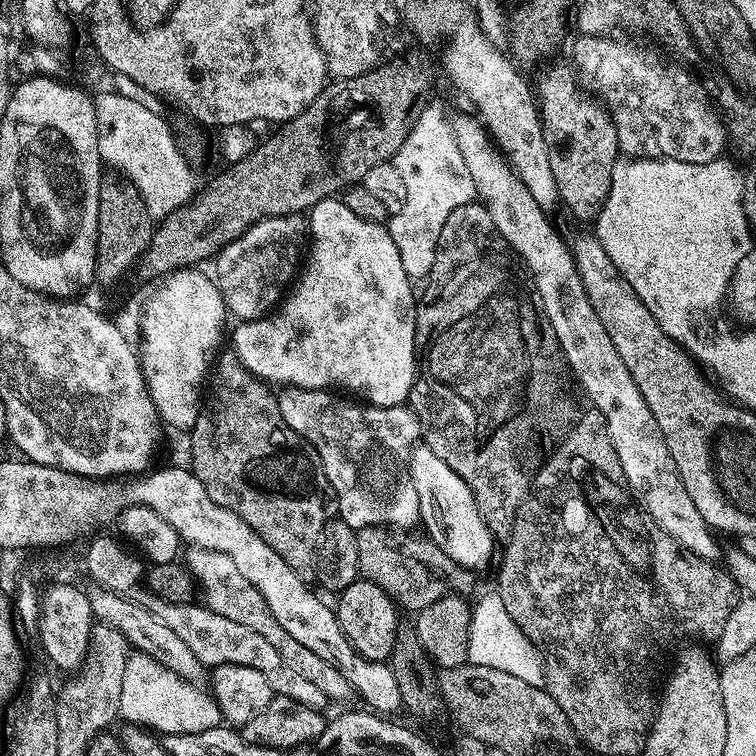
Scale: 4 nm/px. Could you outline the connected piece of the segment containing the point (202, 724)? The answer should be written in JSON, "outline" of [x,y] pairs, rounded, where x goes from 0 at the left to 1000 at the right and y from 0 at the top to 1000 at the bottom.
{"outline":[[[176,861],[161,898],[157,946],[169,951],[171,959],[194,960],[208,971],[229,976],[292,962],[291,937],[271,911],[270,915],[255,901],[230,892],[230,886],[214,881],[214,876],[198,870],[192,862]]]}

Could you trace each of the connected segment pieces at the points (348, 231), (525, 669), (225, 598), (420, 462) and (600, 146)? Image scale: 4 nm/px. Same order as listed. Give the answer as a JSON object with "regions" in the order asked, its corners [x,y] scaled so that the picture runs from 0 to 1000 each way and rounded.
{"regions":[[[[435,262],[415,271],[405,286],[405,307],[410,313],[410,323],[413,317],[413,329],[409,333],[406,329],[399,358],[390,366],[384,385],[369,398],[368,406],[353,421],[313,427],[311,430],[313,434],[307,439],[304,464],[312,470],[315,479],[332,497],[341,499],[356,511],[370,508],[369,511],[384,513],[426,513],[430,516],[462,513],[463,517],[476,522],[472,525],[478,530],[501,540],[533,536],[544,525],[545,511],[550,505],[553,480],[550,474],[550,405],[553,397],[549,390],[545,393],[548,372],[541,368],[532,353],[532,341],[526,341],[526,325],[521,325],[521,315],[516,315],[508,296],[496,296],[484,288],[474,288],[474,283],[467,283],[463,272],[458,272],[450,262]]],[[[651,780],[647,788],[636,791],[624,804],[624,821],[619,829],[618,877],[632,881],[657,882],[704,907],[716,907],[720,902],[720,878],[714,874],[714,861],[690,839],[690,833],[669,812],[660,782]]],[[[250,724],[242,731],[241,745],[249,753],[250,761],[254,762],[258,776],[262,779],[263,792],[269,802],[276,804],[283,812],[291,812],[298,817],[304,817],[316,827],[328,828],[340,839],[347,839],[353,849],[357,849],[362,858],[368,860],[368,865],[393,889],[399,892],[407,902],[415,902],[421,911],[426,913],[426,918],[433,921],[435,927],[455,926],[459,921],[467,919],[463,902],[458,902],[458,897],[448,889],[437,876],[427,874],[426,870],[415,865],[399,854],[399,851],[392,849],[364,821],[362,813],[357,810],[352,794],[347,791],[347,786],[331,772],[328,766],[319,761],[319,755],[310,749],[310,742],[298,731],[288,731],[286,728],[267,726],[262,724]]],[[[565,589],[552,590],[554,591],[545,601],[541,599],[540,626],[541,635],[550,639],[553,646],[563,690],[574,704],[577,714],[585,720],[585,726],[595,733],[601,743],[622,755],[632,757],[651,738],[655,710],[636,685],[626,651],[616,638]]],[[[751,82],[717,91],[714,102],[706,106],[706,122],[712,128],[728,221],[733,241],[738,241],[741,270],[750,271],[767,291],[787,292],[804,259],[810,226],[821,205],[810,151],[798,136],[774,126],[763,91]]]]}

